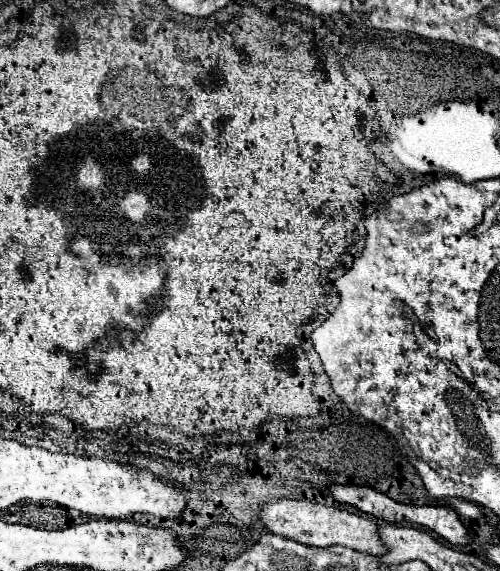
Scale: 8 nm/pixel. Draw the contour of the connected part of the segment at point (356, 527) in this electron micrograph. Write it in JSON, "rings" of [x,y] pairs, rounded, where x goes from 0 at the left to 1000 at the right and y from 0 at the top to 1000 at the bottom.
{"rings":[[[560,874],[560,877],[528,884],[520,895],[520,909],[544,933],[580,940],[580,944],[612,951],[612,954],[660,958],[660,954],[676,951],[676,954],[692,954],[712,965],[732,965],[740,972],[772,968],[772,954],[760,944],[760,930],[756,930],[752,916],[744,916],[720,902],[684,895],[676,888],[652,888],[652,884],[628,881],[628,877],[612,877],[612,874]]]}

